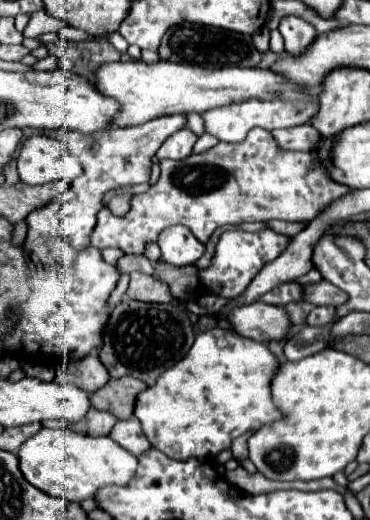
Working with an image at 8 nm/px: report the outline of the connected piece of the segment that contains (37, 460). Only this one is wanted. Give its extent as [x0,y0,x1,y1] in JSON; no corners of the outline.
[19,427,139,503]

